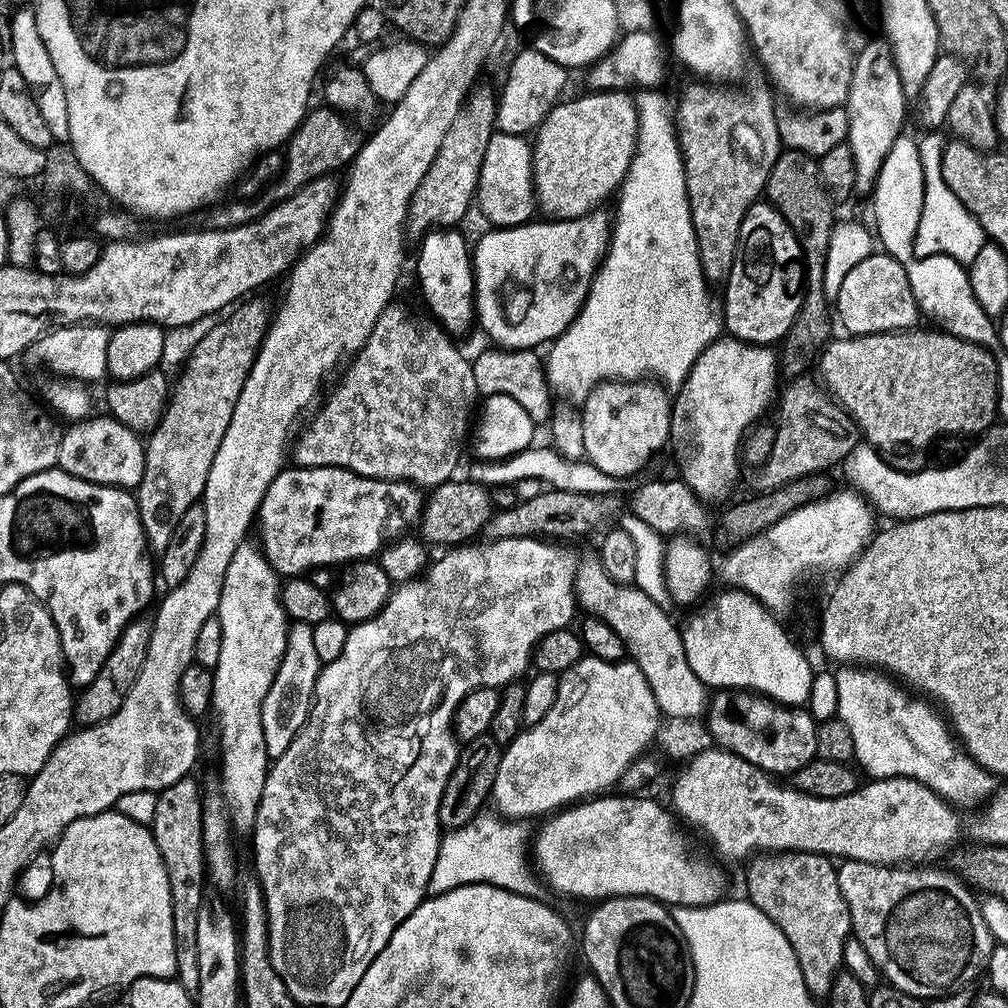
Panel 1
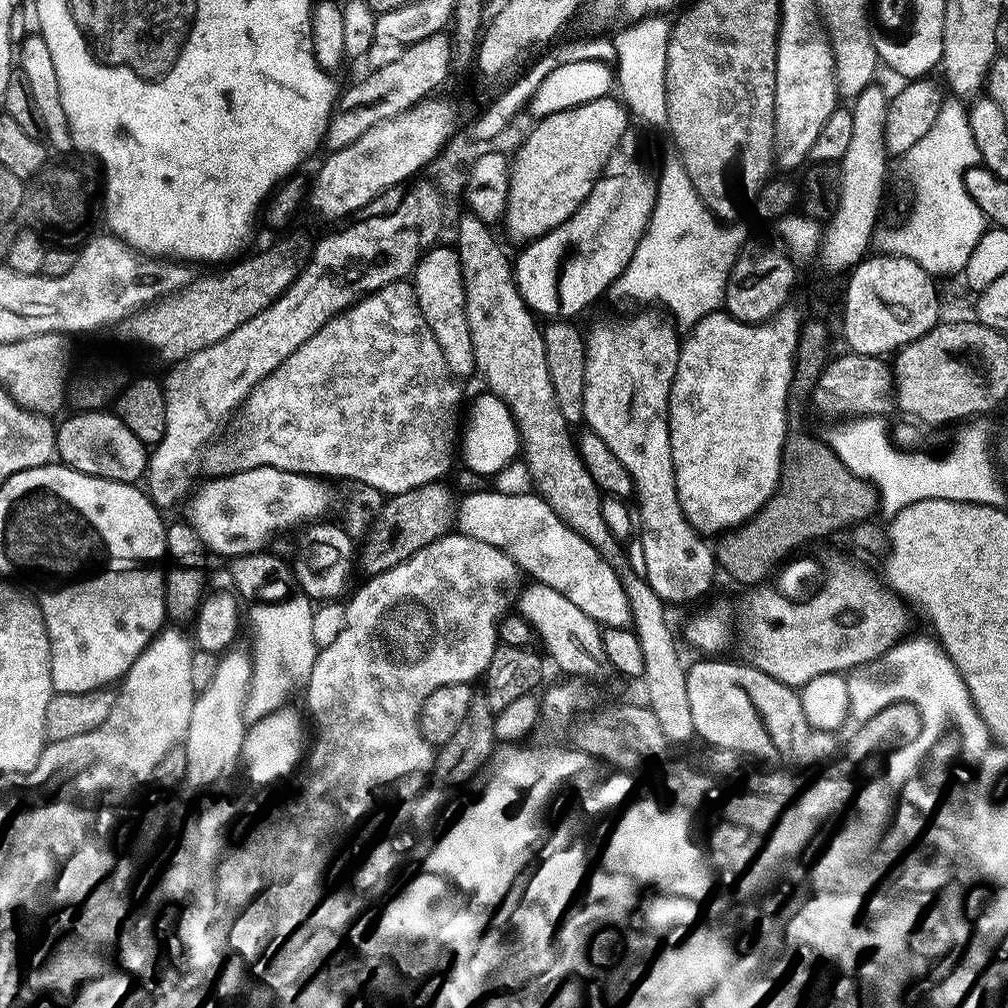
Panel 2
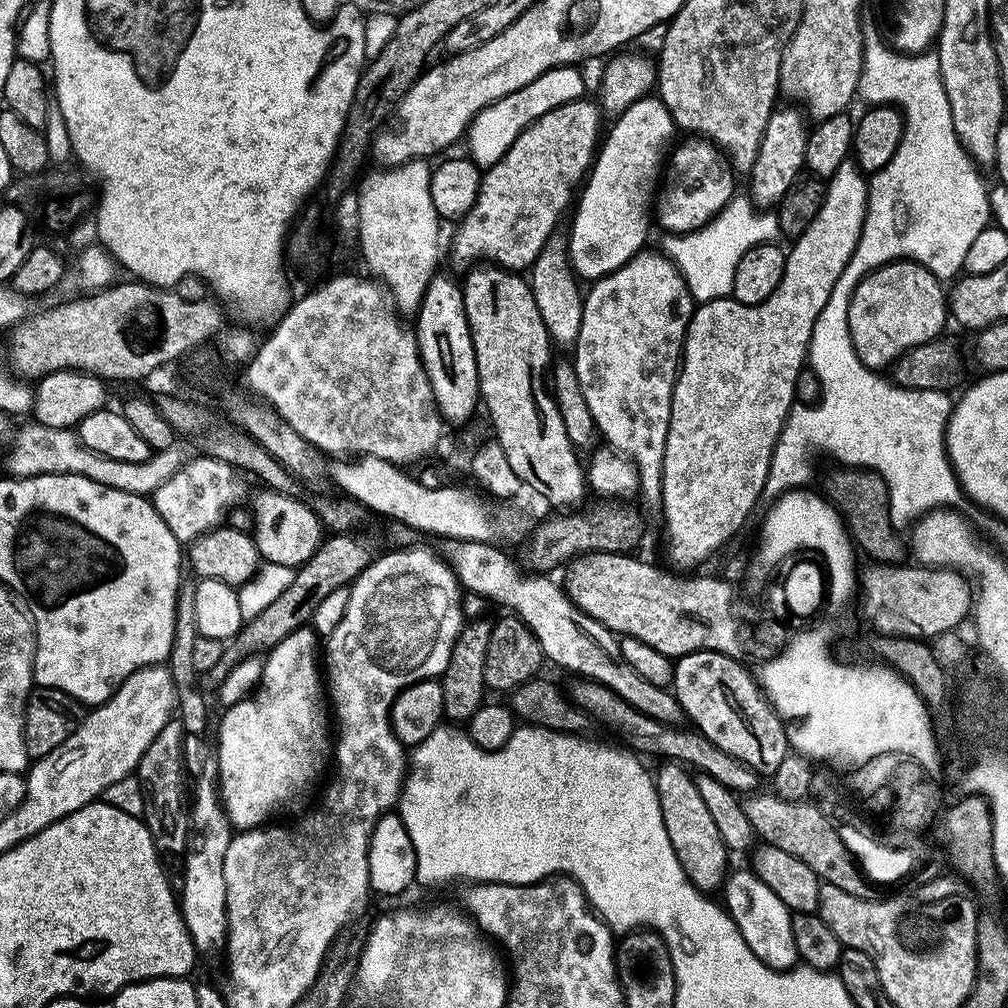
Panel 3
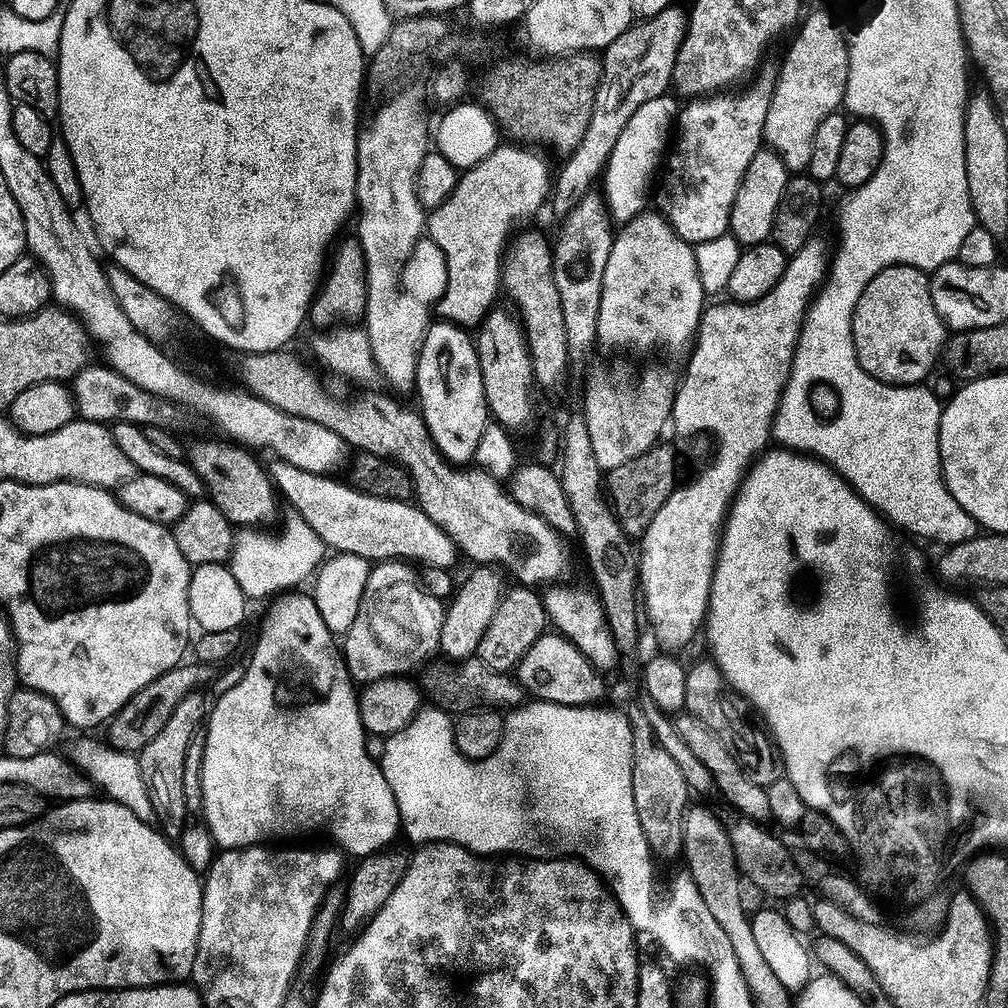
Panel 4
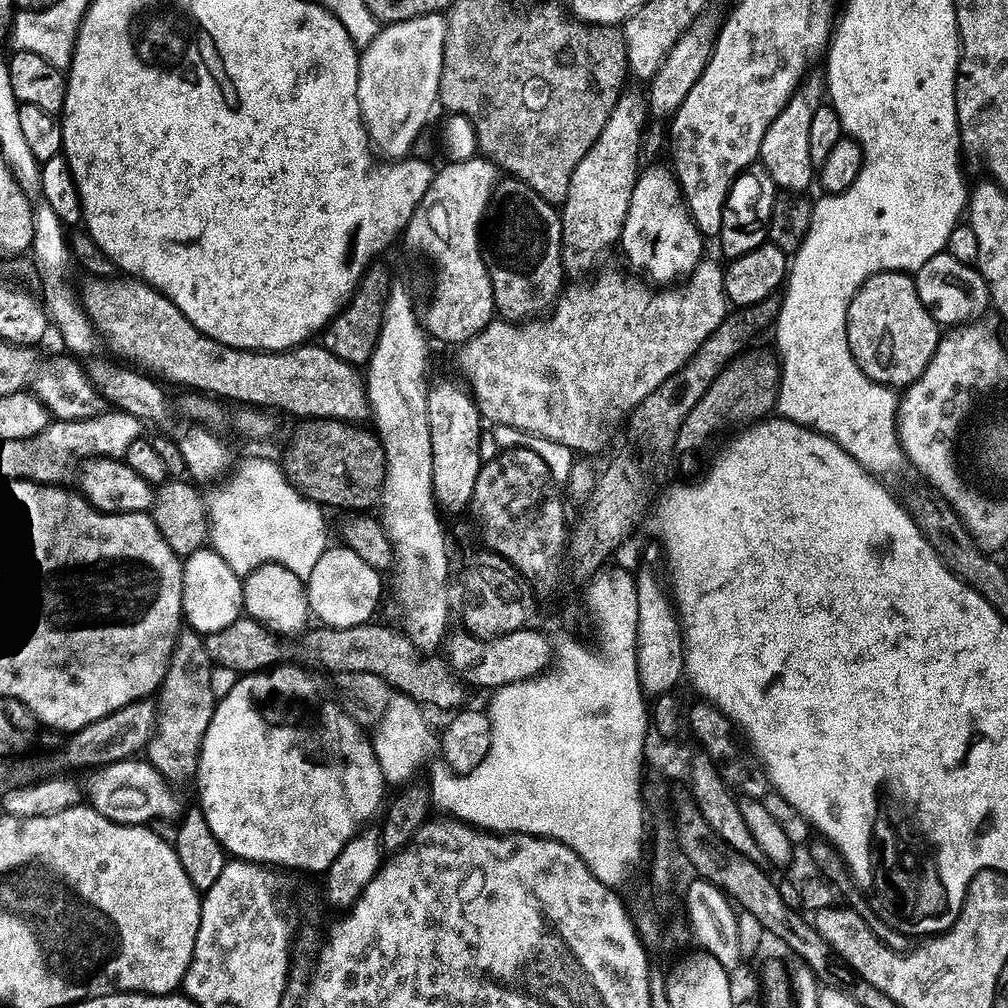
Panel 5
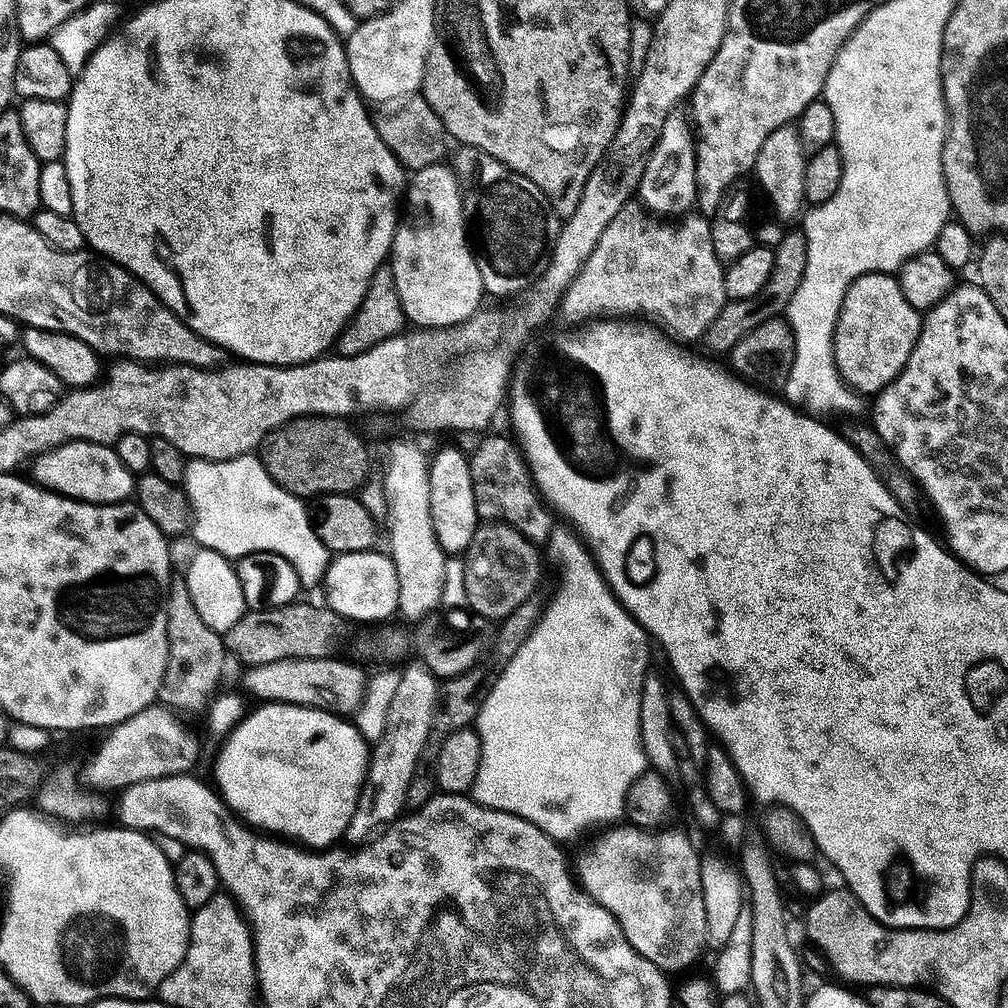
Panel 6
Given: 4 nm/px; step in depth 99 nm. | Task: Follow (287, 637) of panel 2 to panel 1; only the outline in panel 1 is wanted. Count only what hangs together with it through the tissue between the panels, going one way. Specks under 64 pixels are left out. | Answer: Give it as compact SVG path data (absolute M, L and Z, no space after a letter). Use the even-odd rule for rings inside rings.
M311 624L291 625L288 649L274 678L274 686L270 686L270 694L266 694L266 702L262 706L262 730L266 734L268 755L273 761L282 758L282 754L290 750L290 742L298 738L302 726L306 726L306 722L312 717L312 699L316 697L318 678L322 671L316 637L317 633Z

